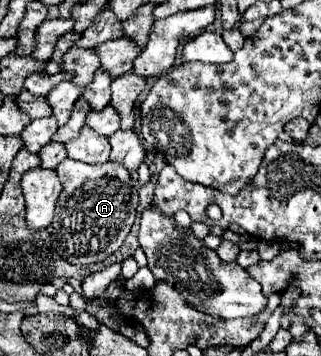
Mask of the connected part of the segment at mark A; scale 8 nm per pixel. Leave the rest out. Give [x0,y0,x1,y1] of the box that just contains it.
[52,158,138,278]

